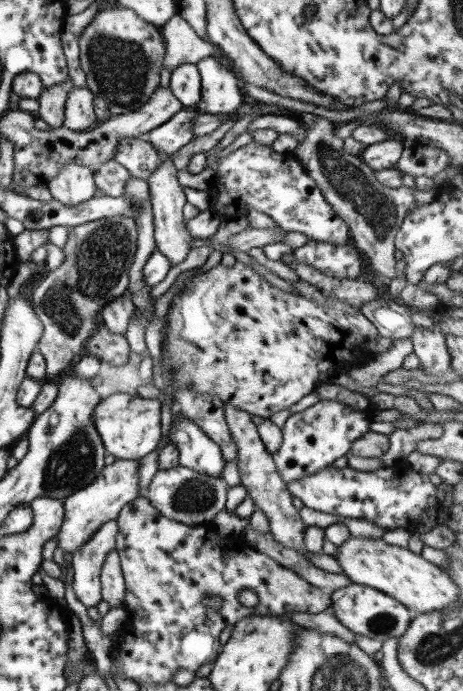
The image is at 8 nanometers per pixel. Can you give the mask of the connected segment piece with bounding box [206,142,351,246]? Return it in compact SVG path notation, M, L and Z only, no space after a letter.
M246 144L216 162L214 186L207 191L211 209L223 219L238 220L250 209L267 214L286 232L300 232L309 239L342 246L350 243L347 222L324 198L317 182L290 153L277 153L268 146Z

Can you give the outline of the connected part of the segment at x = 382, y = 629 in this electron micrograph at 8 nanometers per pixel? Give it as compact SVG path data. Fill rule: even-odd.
M353 583L332 592L330 610L338 621L353 633L376 638L380 642L389 638L401 637L411 622L408 609L401 602L378 589Z

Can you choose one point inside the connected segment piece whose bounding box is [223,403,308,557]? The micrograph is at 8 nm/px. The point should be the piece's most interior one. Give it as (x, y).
(256, 465)

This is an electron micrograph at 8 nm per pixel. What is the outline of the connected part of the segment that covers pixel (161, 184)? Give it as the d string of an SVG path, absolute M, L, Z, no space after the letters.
M164 154L164 156L161 166L157 166L157 169L147 178L147 183L149 184L153 210L155 245L158 251L168 257L171 266L174 267L187 257L187 254L191 251L191 242L195 238L186 229L187 221L184 220L182 215L182 207L187 202L187 196L183 186L178 183L176 178L177 168L170 160L170 155Z

